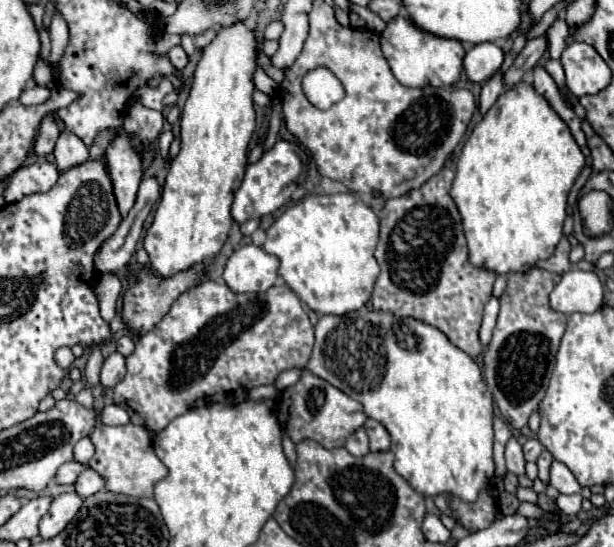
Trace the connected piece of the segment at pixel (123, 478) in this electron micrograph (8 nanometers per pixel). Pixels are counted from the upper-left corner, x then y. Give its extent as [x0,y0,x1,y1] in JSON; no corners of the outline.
[87,423,169,497]

